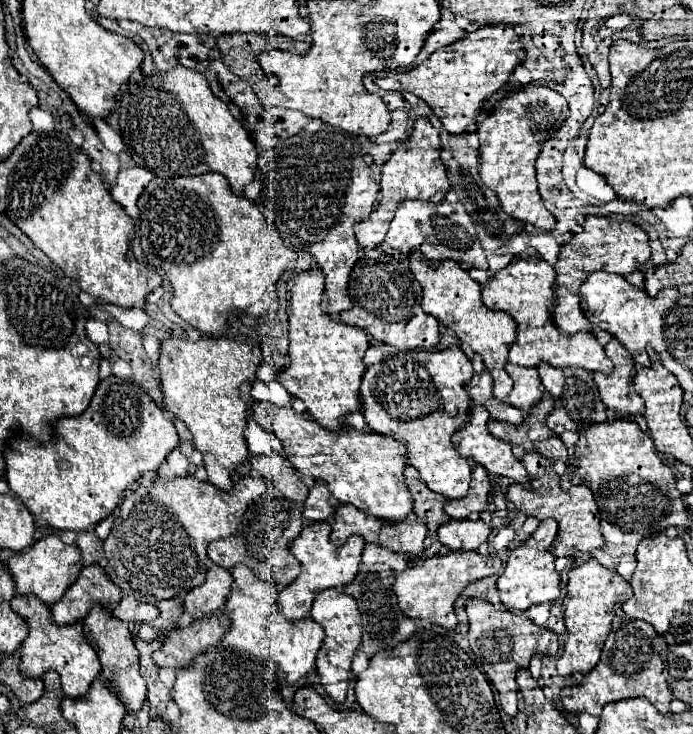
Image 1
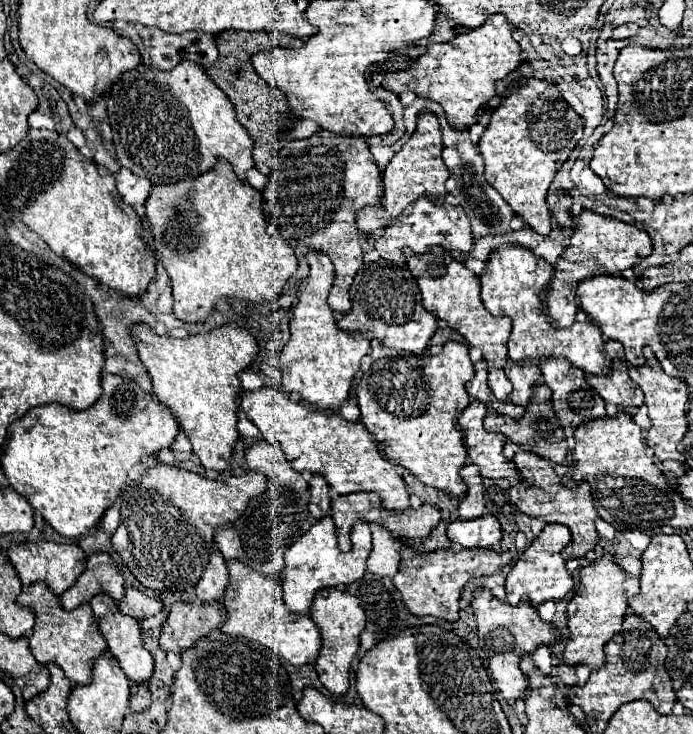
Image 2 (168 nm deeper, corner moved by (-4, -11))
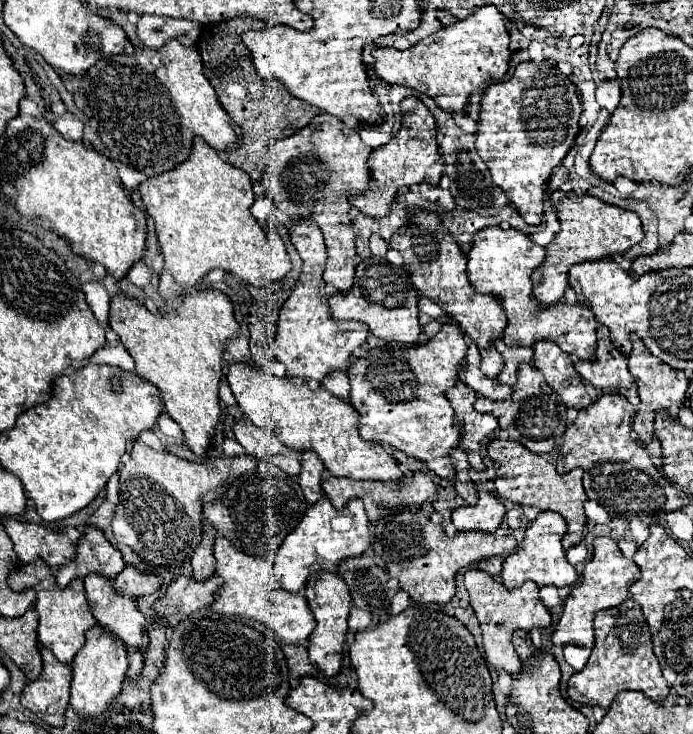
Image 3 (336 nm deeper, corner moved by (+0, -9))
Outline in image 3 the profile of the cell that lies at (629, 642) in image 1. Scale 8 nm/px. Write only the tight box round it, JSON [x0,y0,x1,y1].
[569,607,669,709]

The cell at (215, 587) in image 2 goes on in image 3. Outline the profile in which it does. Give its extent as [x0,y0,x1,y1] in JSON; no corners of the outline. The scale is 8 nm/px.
[191,525,217,581]

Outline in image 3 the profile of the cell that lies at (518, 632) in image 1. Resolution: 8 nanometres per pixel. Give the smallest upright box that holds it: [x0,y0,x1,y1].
[465,569,551,675]

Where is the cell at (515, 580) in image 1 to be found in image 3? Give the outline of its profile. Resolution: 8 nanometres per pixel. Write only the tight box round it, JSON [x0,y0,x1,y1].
[501,511,579,589]

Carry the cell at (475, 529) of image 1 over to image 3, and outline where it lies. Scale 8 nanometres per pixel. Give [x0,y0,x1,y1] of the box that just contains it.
[453,489,507,533]

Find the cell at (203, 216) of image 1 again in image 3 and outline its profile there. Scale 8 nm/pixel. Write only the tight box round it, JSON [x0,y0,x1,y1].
[139,137,291,299]

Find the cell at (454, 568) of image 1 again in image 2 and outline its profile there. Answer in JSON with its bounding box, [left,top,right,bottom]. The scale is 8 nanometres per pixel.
[393,547,511,623]

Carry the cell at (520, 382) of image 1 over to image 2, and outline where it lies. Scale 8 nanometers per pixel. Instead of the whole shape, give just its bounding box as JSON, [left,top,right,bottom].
[505,363,541,407]

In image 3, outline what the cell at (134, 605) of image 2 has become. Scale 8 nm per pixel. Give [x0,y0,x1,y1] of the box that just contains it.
[113,565,161,597]

